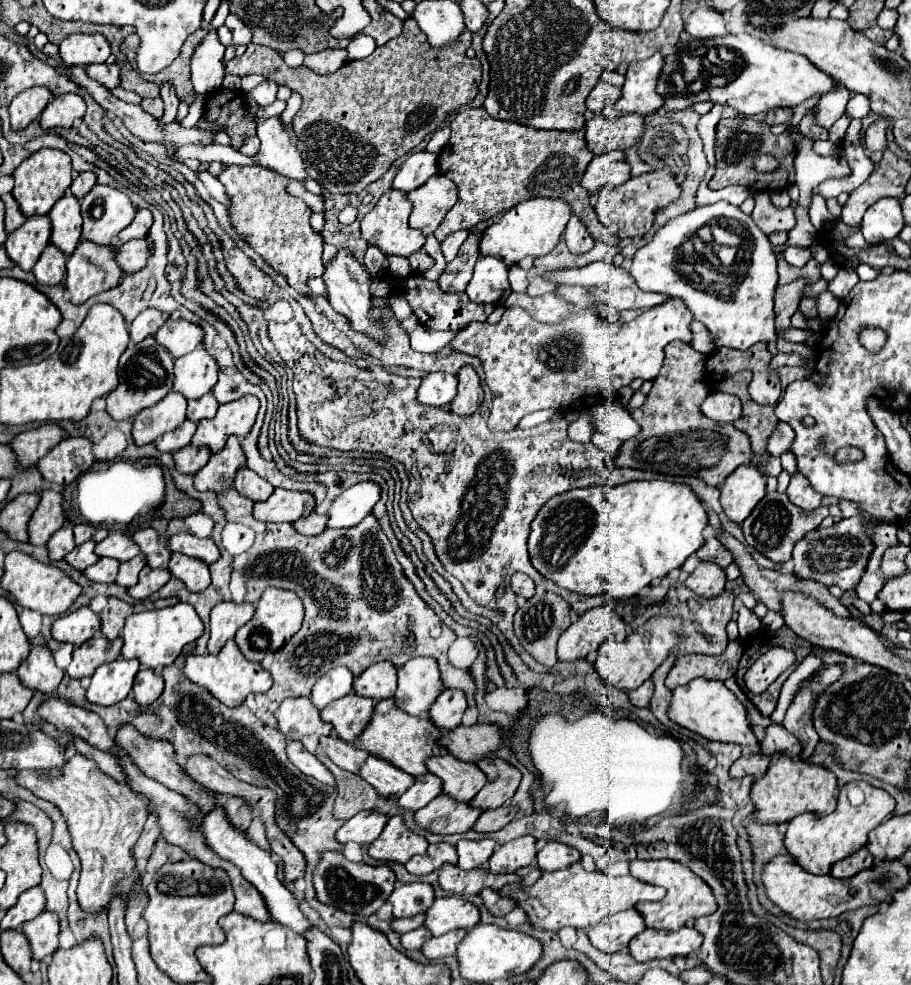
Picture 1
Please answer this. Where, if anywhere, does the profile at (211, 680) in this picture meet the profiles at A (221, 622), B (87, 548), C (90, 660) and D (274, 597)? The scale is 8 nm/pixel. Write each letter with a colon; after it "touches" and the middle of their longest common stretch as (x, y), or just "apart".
A: touches (222, 647)
B: apart
C: apart
D: touches (243, 654)

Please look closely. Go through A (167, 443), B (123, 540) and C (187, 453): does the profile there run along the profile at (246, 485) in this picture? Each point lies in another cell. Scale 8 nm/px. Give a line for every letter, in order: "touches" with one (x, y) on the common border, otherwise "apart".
A: apart
B: apart
C: apart

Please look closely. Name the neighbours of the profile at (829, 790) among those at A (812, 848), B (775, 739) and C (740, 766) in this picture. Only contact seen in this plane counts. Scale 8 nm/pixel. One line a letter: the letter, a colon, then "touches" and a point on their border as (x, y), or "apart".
A: touches (818, 813)
B: touches (787, 755)
C: touches (766, 769)

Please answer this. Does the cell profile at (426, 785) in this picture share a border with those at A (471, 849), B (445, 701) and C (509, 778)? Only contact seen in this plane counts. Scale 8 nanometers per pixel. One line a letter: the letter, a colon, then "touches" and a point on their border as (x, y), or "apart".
A: apart
B: apart
C: apart

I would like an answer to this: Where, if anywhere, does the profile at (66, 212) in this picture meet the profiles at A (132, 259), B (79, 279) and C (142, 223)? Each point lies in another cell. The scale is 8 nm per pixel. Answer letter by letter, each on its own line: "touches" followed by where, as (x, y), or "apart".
A: apart
B: touches (75, 248)
C: apart

